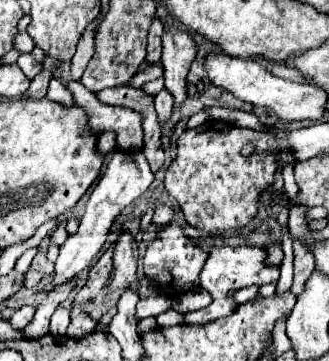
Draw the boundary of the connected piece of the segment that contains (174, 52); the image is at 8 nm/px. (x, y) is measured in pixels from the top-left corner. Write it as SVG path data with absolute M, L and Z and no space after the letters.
M168 29L162 37L164 51L162 51L162 65L164 65L164 79L166 89L174 97L174 107L180 107L188 99L186 89L186 75L188 67L196 55L196 43L188 35L188 31L182 29Z

